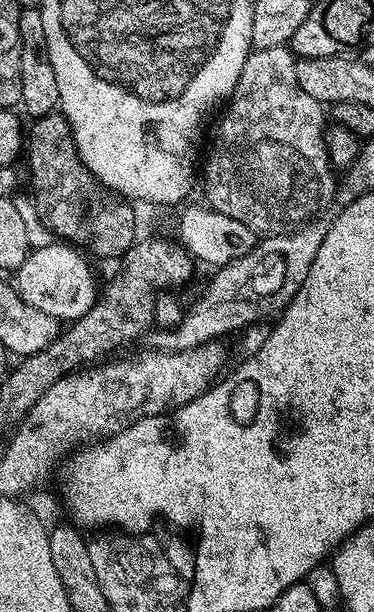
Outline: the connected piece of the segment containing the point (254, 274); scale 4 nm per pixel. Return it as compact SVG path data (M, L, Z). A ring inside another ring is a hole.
M306 223L292 231L266 236L258 240L257 246L247 255L220 266L210 279L205 294L186 308L185 318L173 329L150 332L148 344L167 353L178 353L224 338L224 333L261 323L264 317L276 318L288 307L295 291L303 287L303 279L307 279L307 271L311 271L311 263L315 263L315 251L319 251L323 243L325 229L313 224Z

